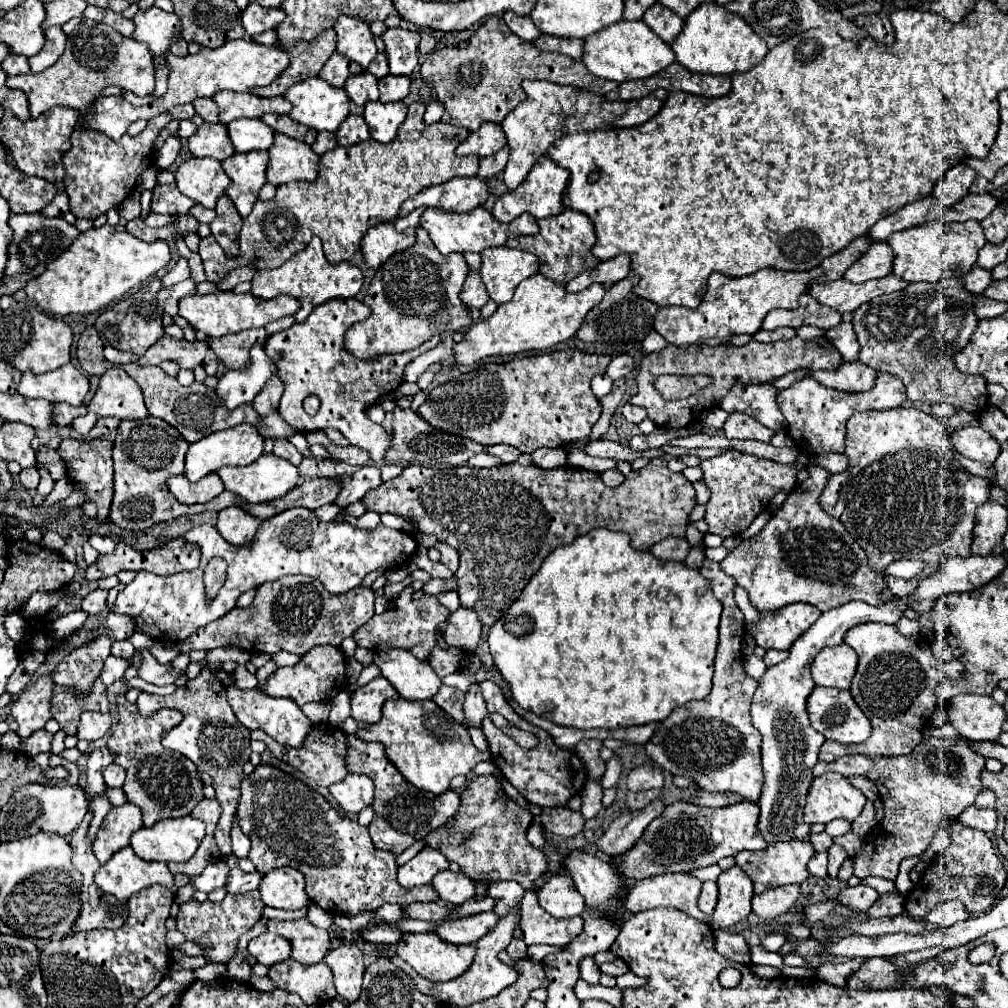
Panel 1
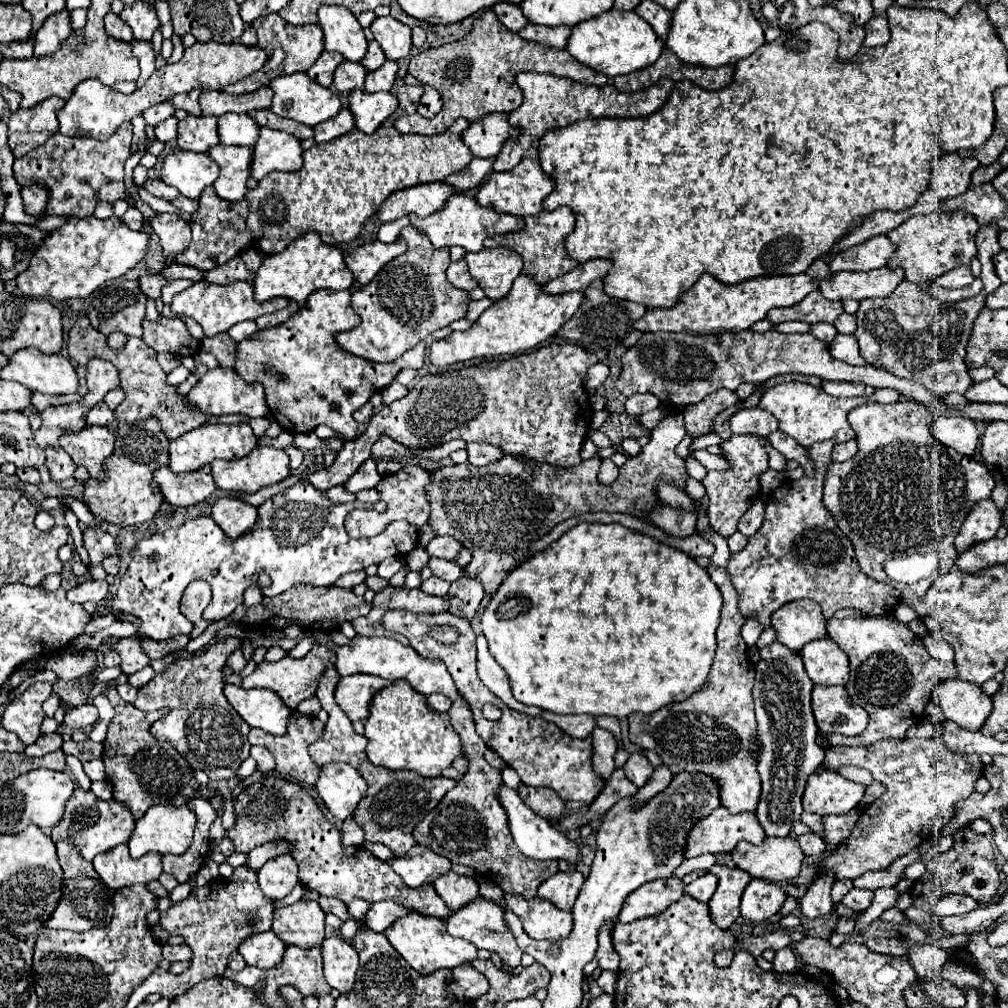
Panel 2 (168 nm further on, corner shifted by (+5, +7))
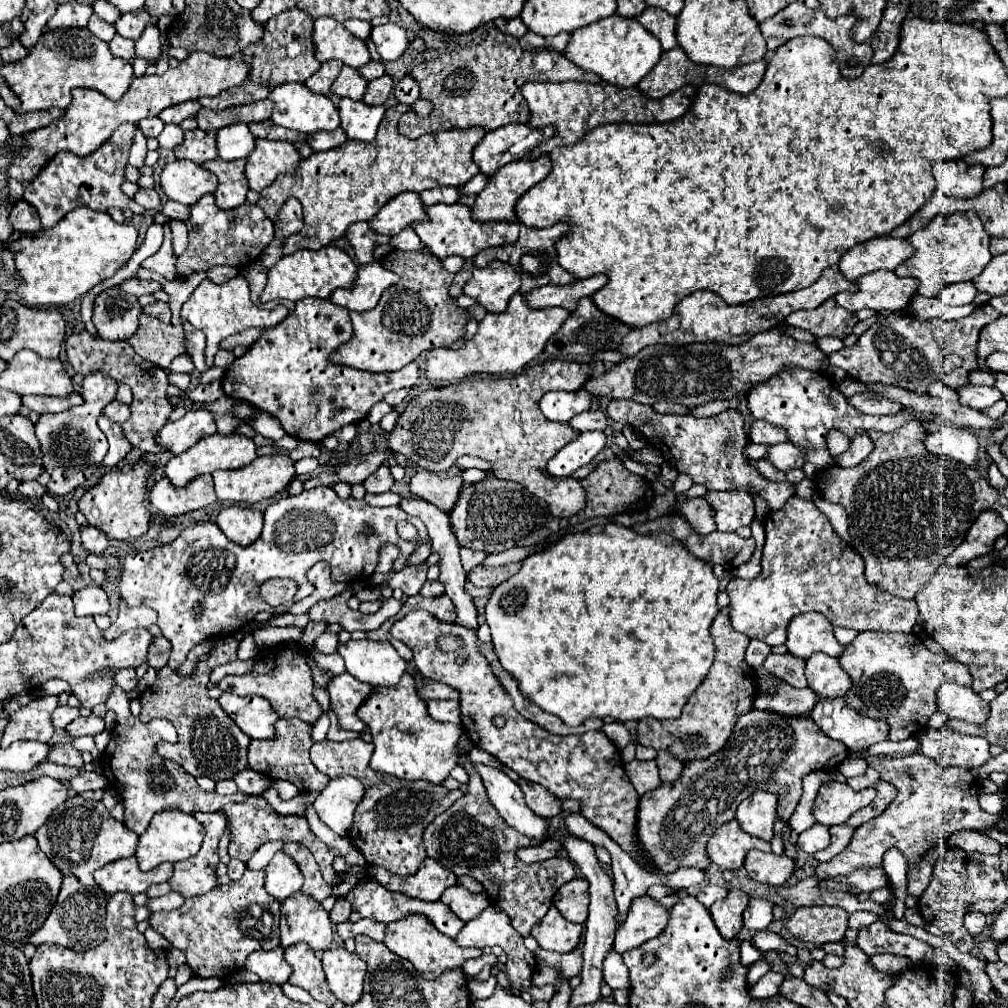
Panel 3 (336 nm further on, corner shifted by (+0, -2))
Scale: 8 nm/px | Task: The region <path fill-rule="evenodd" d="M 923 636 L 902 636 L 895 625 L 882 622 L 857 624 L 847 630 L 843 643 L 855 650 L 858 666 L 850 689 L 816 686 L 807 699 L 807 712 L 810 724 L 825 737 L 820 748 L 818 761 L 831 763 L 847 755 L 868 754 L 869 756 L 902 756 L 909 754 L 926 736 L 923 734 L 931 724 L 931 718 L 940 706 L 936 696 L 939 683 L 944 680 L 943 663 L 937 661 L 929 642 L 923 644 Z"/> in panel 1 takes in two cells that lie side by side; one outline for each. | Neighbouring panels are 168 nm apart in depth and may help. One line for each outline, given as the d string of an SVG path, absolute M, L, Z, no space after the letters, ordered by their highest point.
M882 622L857 624L847 630L843 643L853 648L858 657L858 666L850 691L855 703L870 721L872 732L869 738L860 744L844 745L835 740L825 740L820 748L818 761L831 763L843 756L856 754L902 756L912 752L923 741L926 732L923 734L921 730L923 726L926 726L925 730L929 728L935 710L941 705L936 696L936 689L938 684L944 680L945 675L943 663L935 659L929 642L926 641L926 644L923 644L922 638L921 635L902 636L897 632L895 625Z
M816 686L807 699L806 708L811 726L826 740L835 740L844 745L860 744L865 742L872 732L870 721L855 703L850 689Z

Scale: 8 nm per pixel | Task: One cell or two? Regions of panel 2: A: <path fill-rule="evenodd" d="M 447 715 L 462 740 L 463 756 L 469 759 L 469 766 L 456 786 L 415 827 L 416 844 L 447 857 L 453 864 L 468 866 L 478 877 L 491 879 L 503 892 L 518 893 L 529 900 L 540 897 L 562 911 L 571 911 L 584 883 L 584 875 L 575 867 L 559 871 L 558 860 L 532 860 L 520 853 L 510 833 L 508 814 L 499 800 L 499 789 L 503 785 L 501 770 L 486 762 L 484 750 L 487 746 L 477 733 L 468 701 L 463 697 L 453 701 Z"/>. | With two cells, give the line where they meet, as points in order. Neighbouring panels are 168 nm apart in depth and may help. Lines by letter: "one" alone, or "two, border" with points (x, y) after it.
A: two, border (558, 871), (548, 876), (537, 887), (537, 896)

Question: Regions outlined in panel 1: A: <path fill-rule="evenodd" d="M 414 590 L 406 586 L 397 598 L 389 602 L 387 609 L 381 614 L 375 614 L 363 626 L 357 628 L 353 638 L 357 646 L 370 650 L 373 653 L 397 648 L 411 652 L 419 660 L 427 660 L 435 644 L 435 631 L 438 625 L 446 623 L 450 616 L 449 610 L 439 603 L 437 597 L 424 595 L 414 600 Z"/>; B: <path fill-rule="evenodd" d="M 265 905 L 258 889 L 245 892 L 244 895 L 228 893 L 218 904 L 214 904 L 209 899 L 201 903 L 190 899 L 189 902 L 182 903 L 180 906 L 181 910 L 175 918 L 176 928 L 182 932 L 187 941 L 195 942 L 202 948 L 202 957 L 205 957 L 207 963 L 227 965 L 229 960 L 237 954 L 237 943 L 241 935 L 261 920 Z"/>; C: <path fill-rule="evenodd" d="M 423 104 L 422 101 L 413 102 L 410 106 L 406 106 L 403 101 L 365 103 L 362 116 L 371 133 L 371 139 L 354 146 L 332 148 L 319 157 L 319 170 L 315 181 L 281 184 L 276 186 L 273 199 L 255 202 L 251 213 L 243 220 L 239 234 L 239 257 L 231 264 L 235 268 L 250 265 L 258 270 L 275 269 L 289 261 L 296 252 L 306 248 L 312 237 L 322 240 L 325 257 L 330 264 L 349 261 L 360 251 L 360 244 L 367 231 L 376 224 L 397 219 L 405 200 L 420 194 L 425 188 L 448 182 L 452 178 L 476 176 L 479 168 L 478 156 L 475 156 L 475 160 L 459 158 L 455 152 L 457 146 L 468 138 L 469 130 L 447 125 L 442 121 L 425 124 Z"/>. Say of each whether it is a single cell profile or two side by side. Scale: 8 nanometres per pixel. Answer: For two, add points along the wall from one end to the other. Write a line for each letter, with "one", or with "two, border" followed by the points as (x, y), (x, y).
A: one
B: one
C: two, border (408, 106), (404, 119), (400, 123), (395, 136), (390, 141), (381, 143), (371, 139)

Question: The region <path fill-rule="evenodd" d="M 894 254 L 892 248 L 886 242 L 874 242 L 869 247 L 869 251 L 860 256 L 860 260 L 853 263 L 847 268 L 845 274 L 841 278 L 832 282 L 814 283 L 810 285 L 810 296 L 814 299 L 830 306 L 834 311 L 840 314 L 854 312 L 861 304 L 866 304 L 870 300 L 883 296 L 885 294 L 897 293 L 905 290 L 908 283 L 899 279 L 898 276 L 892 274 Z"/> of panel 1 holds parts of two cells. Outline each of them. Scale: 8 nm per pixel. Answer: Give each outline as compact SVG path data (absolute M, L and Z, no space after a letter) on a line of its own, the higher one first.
M874 242L860 260L847 268L843 278L848 282L862 283L892 274L894 254L886 242Z
M894 274L862 283L848 282L841 277L832 282L812 282L809 293L822 305L830 306L834 311L844 314L856 311L861 304L866 304L878 296L901 292L907 285L908 283Z

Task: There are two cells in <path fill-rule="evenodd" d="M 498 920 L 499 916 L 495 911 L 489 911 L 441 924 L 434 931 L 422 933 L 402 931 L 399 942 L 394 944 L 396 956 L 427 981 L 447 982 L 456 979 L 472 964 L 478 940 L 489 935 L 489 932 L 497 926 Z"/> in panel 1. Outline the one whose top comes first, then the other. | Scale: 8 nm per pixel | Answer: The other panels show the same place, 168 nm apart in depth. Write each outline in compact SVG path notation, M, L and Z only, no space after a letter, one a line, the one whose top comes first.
M495 911L481 912L468 918L441 924L434 931L445 943L477 945L482 936L487 936L493 931L498 920L499 916Z
M402 931L399 942L395 945L396 956L411 966L419 976L427 981L447 982L456 979L472 964L476 955L476 944L451 944L445 943L435 931L413 933Z

